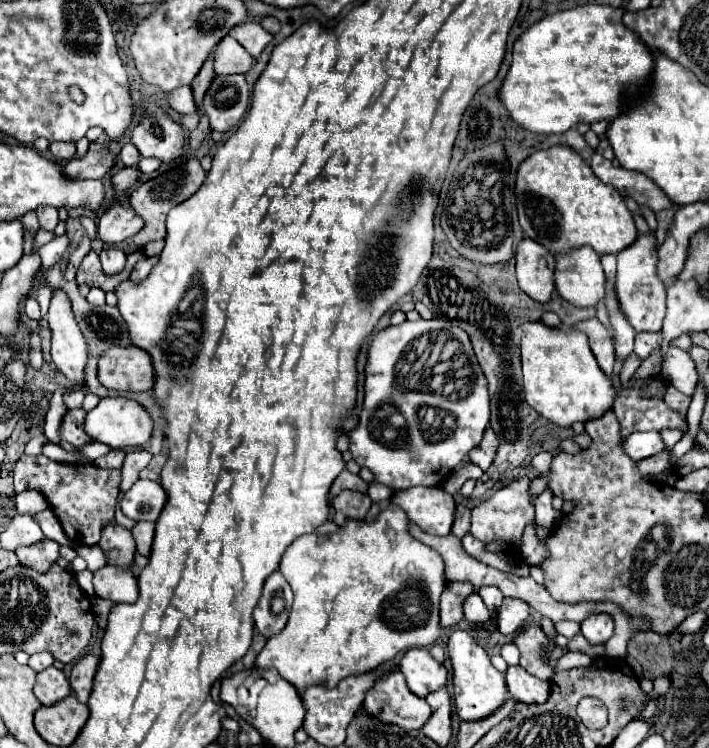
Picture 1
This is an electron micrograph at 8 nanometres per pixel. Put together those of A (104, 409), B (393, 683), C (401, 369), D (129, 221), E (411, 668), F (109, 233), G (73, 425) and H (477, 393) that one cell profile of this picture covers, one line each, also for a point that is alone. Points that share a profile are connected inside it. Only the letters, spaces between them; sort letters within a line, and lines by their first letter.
A
B
C H
D F
E
G

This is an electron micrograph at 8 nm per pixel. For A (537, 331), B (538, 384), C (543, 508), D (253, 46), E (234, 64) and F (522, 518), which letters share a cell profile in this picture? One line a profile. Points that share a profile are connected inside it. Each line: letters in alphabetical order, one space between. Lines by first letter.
A B
C
D
E
F

